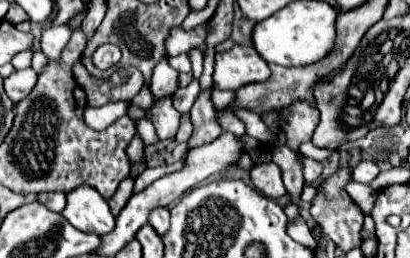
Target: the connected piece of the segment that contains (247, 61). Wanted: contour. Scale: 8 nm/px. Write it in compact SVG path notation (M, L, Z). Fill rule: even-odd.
M235 44L231 50L215 54L213 82L219 90L239 90L251 82L269 78L269 66L259 58L253 46Z

